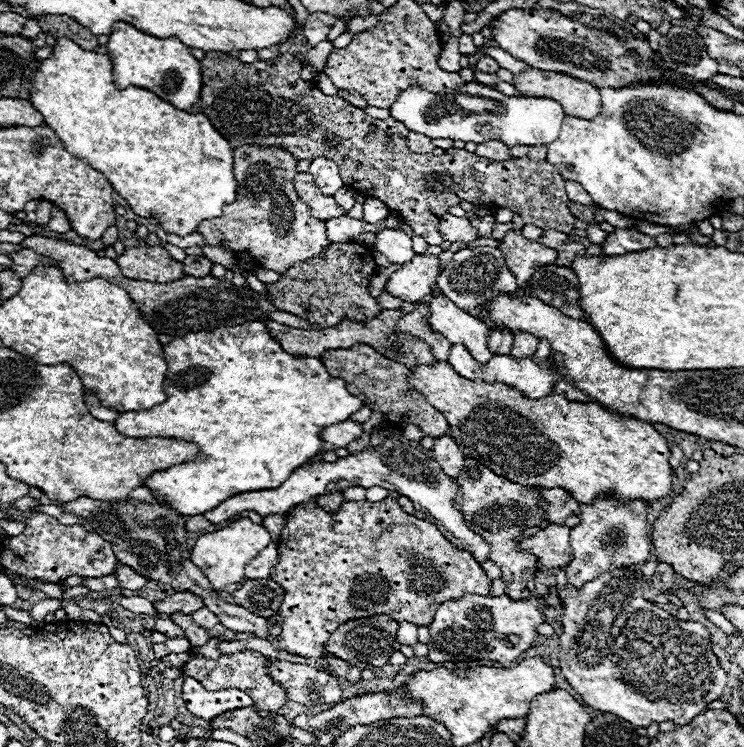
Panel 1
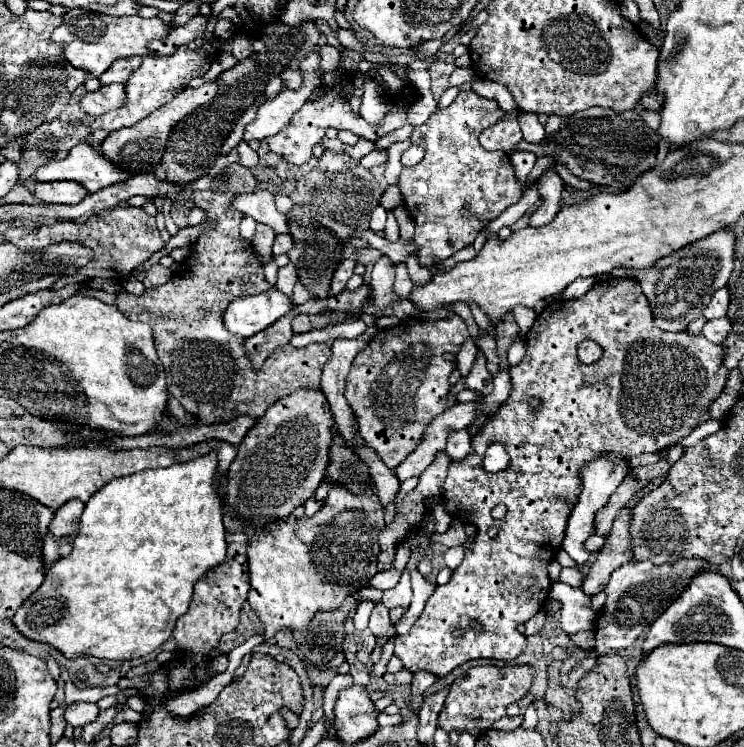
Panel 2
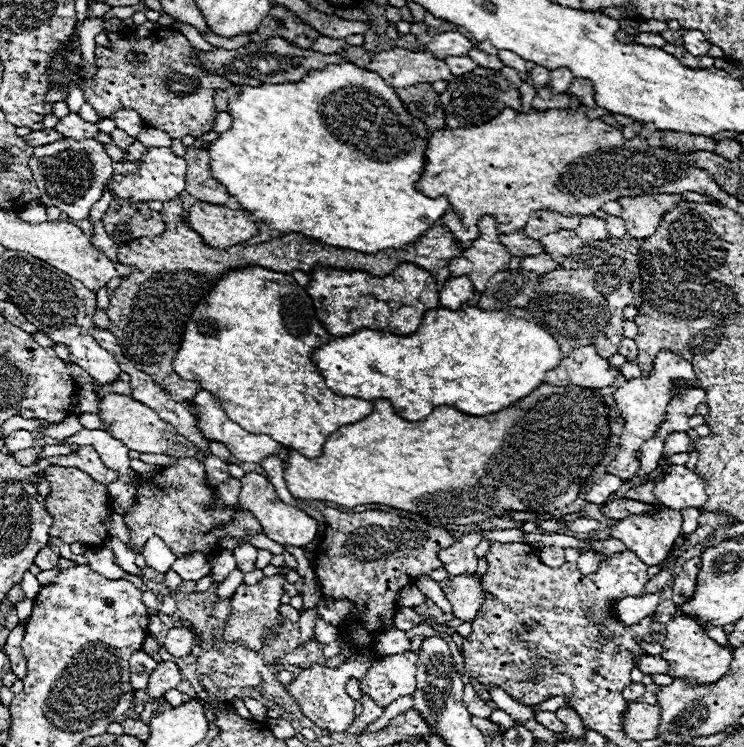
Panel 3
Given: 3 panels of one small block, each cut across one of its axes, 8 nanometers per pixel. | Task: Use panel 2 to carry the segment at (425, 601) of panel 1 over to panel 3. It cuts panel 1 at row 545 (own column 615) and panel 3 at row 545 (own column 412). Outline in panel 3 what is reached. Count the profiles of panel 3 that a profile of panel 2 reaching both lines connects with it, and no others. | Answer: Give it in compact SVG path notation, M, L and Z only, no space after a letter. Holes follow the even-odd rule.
M652 502L650 506L652 506L650 512L630 514L630 516L618 520L610 528L610 538L622 540L628 546L628 550L632 550L648 568L662 564L666 560L670 548L674 546L676 538L682 536L682 512L666 508L666 506L662 506L662 502Z

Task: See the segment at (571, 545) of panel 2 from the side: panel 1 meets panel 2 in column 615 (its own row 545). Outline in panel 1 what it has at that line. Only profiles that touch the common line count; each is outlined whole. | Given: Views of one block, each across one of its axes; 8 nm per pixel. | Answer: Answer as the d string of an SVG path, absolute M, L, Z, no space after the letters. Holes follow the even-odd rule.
M396 434L390 440L382 442L380 448L366 448L362 454L346 456L346 458L340 458L338 462L310 462L310 464L304 464L304 466L296 468L278 488L256 490L256 492L248 492L248 494L236 494L232 498L220 502L220 506L216 506L214 510L204 512L204 518L210 524L220 524L220 522L244 512L244 510L258 512L260 516L286 514L292 506L302 504L302 502L310 500L312 496L336 492L340 488L350 488L350 486L364 486L364 488L382 486L386 490L404 494L406 498L410 498L414 502L414 508L424 512L426 514L424 518L430 520L432 524L436 524L438 530L454 546L472 552L478 562L488 560L490 544L468 526L468 522L462 516L462 510L456 506L454 498L456 498L456 494L460 490L456 480L446 476L440 470L440 464L434 458L428 458L424 452L420 452L420 450L408 446L408 444L402 444L400 434Z

